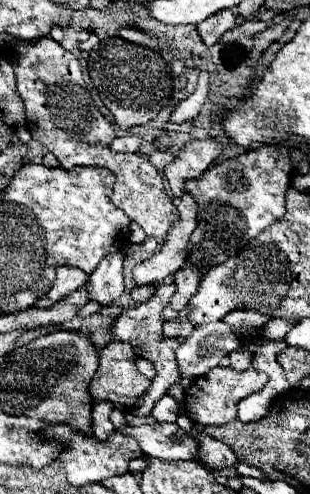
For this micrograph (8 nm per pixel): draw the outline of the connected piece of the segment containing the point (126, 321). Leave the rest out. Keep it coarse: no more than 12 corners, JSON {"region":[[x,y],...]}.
{"region":[[174,284],[124,310],[114,334],[156,368],[152,386],[132,414],[150,416],[180,382],[176,350],[182,338],[162,336],[162,310]]}

